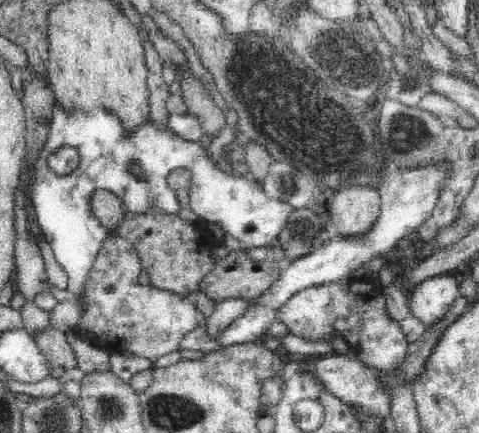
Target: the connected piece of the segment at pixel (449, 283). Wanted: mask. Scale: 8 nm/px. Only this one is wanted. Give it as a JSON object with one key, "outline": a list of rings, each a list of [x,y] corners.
{"outline":[[[451,274],[434,275],[425,279],[408,294],[410,315],[417,317],[429,327],[437,323],[455,303],[459,296],[459,283]]]}

